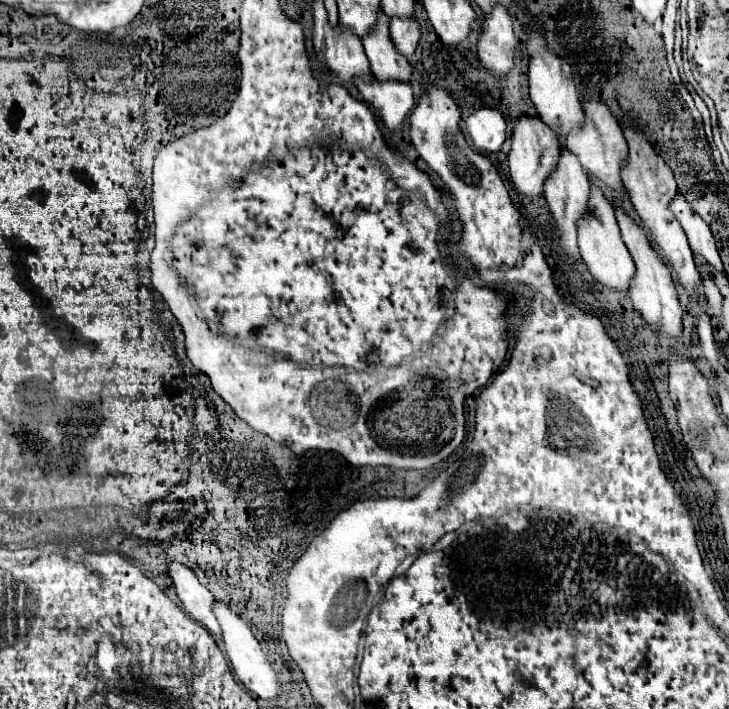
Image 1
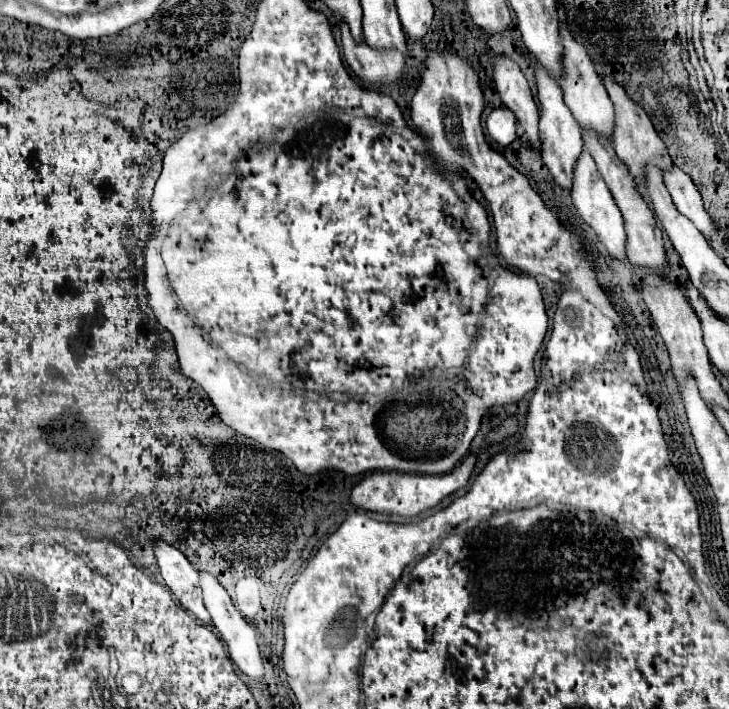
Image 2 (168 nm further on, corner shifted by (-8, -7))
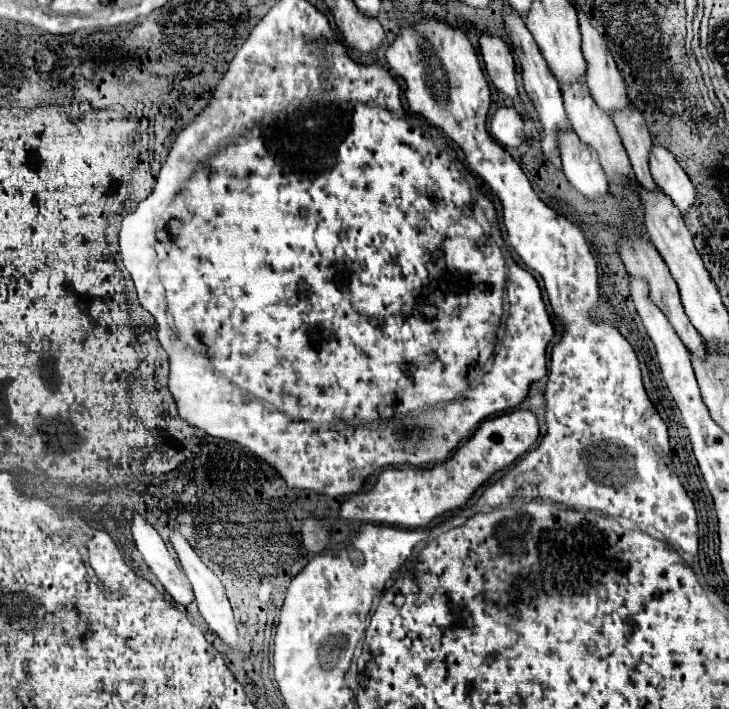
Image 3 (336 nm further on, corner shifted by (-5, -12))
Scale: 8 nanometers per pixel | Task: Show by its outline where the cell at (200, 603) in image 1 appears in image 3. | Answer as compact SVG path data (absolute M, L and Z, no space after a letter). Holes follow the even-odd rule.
M138 512L132 514L132 538L136 548L140 550L144 562L162 582L166 592L180 604L188 606L194 600L192 586L180 568L178 560L166 548L164 540L158 536L154 526L150 526Z

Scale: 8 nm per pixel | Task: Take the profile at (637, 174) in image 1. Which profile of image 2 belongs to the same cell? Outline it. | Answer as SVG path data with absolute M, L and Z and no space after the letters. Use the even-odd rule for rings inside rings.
M605 81L605 87L607 87L607 93L615 105L615 131L613 131L613 147L615 147L615 153L617 157L627 165L631 177L637 181L637 183L645 183L645 169L647 167L657 167L661 171L671 171L673 169L673 161L667 153L667 147L665 143L661 141L661 137L657 135L657 131L653 129L653 123L649 119L649 115L641 109L641 105L633 103L623 87L619 87L617 83L613 81Z

